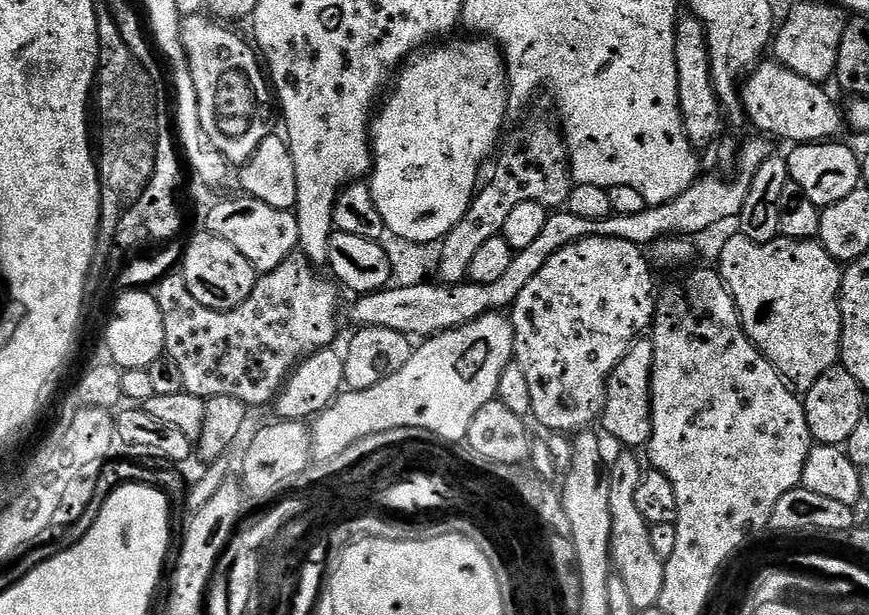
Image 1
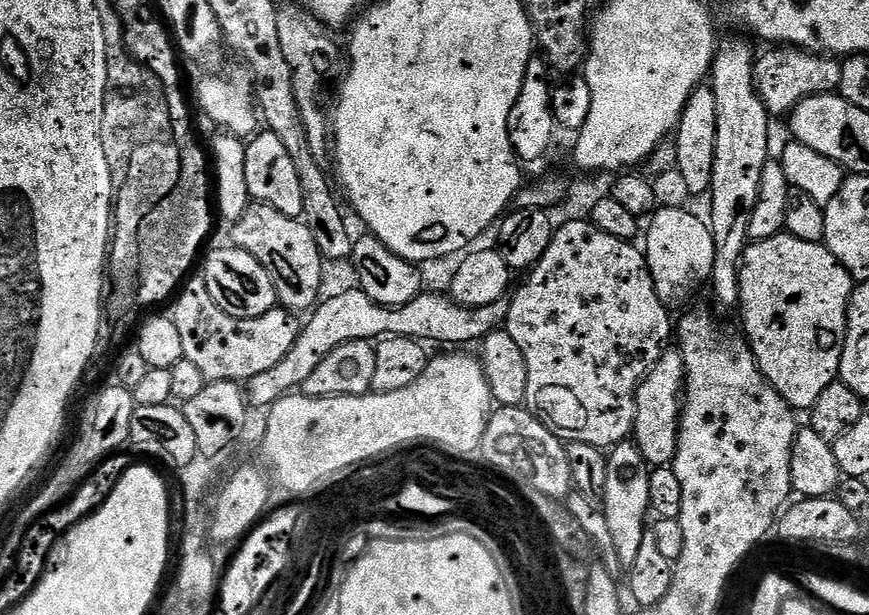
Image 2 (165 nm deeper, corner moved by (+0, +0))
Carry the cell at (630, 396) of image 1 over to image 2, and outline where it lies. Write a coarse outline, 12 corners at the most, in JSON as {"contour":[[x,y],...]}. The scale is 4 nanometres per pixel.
{"contour":[[668,350],[636,392],[634,442],[652,466],[676,458],[684,357]]}

